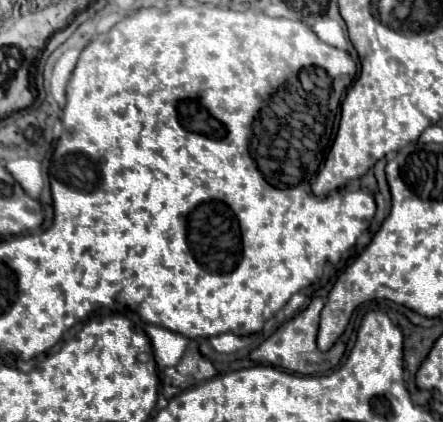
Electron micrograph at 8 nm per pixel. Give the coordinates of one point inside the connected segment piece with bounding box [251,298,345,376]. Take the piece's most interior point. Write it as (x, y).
(292, 347)

